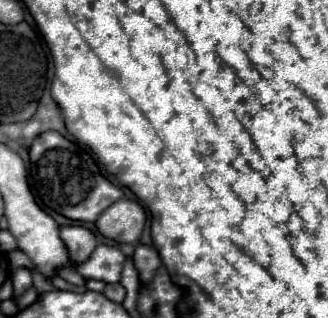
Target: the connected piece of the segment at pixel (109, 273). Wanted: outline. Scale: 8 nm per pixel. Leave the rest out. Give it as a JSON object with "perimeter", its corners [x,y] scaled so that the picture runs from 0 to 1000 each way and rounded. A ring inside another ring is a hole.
{"perimeter":[[[305,767],[262,824],[220,836],[220,849],[232,849],[256,874],[311,881],[311,887],[366,887],[372,830],[378,830],[378,799],[354,774]]]}

